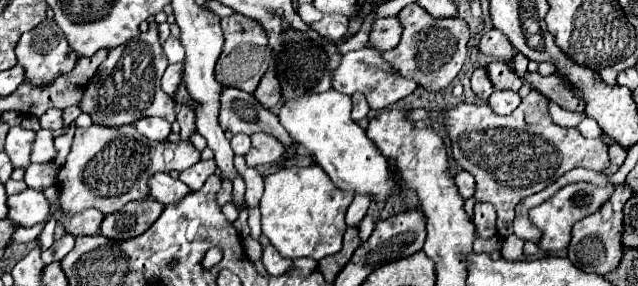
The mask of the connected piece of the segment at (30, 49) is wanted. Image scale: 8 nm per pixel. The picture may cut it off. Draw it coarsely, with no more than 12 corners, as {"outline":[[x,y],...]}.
{"outline":[[52,18],[20,36],[18,64],[32,86],[68,74],[78,56]]}

